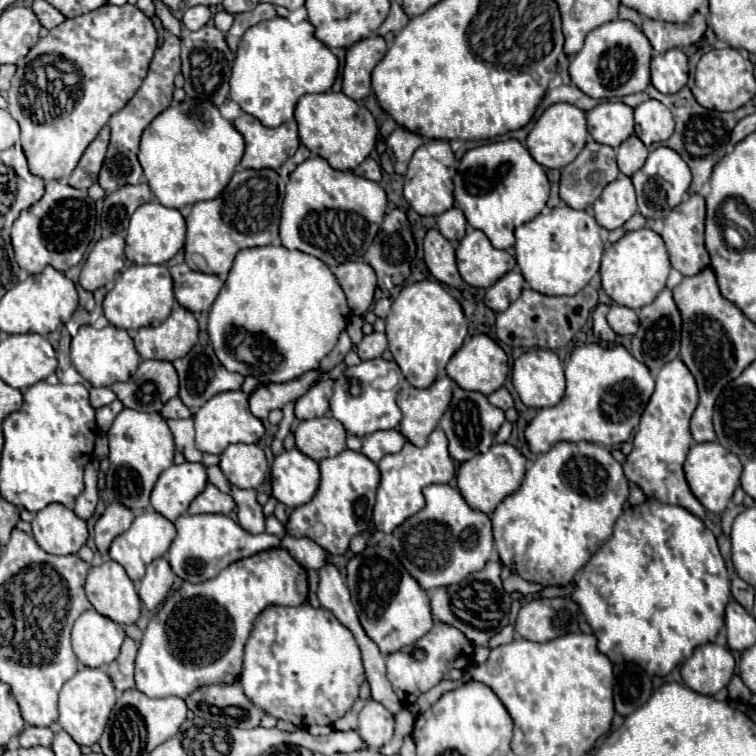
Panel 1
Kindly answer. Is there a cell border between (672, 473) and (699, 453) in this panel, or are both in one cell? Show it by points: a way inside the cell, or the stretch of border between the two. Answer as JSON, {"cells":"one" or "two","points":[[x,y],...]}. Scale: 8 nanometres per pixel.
{"cells":"two","points":[[693,443],[684,462],[683,469],[692,494],[698,498],[708,514]]}

